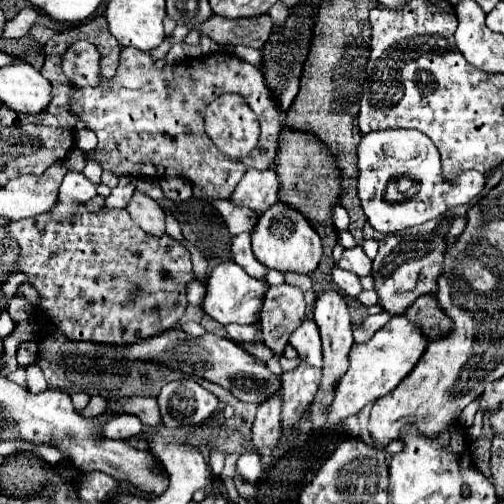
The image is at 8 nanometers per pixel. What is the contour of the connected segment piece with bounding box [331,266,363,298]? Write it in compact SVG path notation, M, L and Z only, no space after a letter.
M337 266L333 268L331 278L333 278L333 282L337 284L337 288L339 288L345 296L355 298L355 296L363 290L361 284L359 284L359 276L355 276L355 274L347 272L347 270L341 270L341 268L337 268Z

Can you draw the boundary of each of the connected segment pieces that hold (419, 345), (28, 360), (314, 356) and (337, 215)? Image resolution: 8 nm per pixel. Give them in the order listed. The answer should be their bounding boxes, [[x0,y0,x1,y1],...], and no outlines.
[[327,316,427,424],[17,342,38,366],[289,318,323,368],[332,205,350,230]]

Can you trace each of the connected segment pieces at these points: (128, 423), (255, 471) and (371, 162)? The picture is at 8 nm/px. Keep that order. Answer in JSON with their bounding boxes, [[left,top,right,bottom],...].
[[103,416,145,440],[237,452,261,484],[357,130,485,234]]

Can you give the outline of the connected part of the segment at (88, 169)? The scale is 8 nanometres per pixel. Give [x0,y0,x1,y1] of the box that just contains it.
[82,158,101,186]

